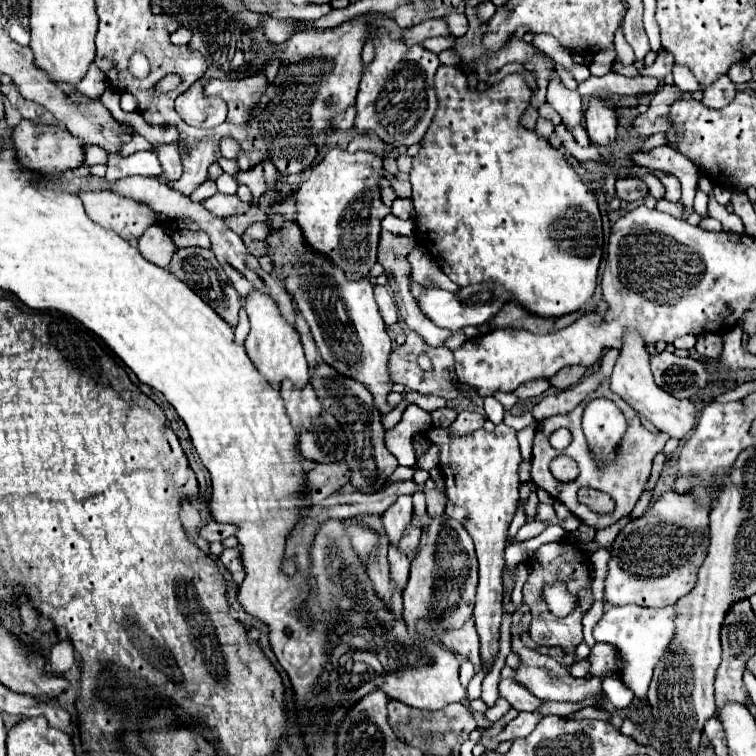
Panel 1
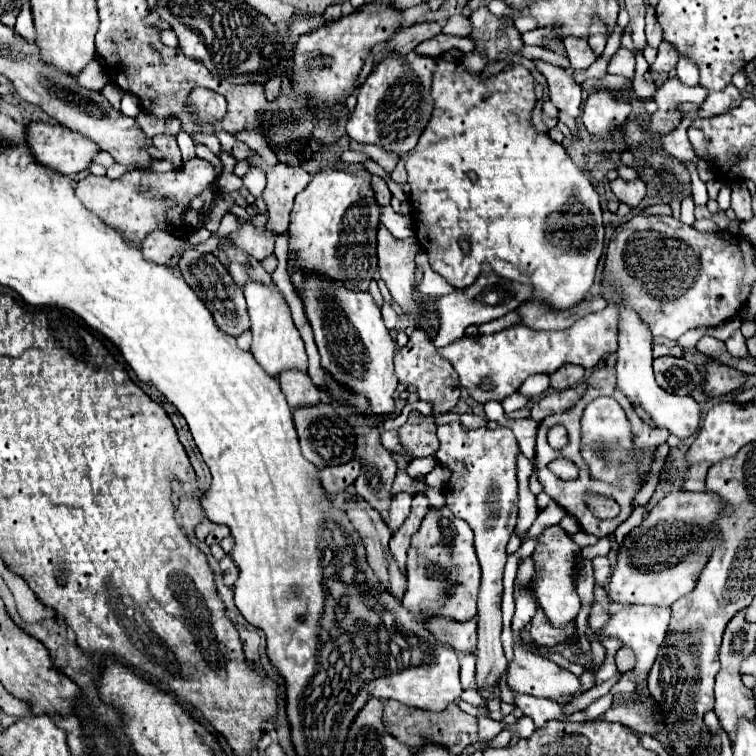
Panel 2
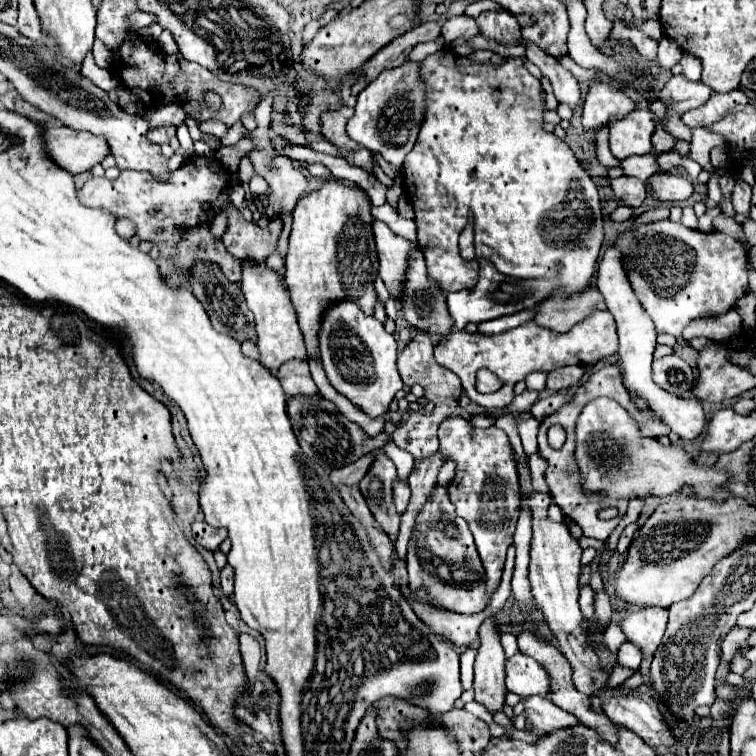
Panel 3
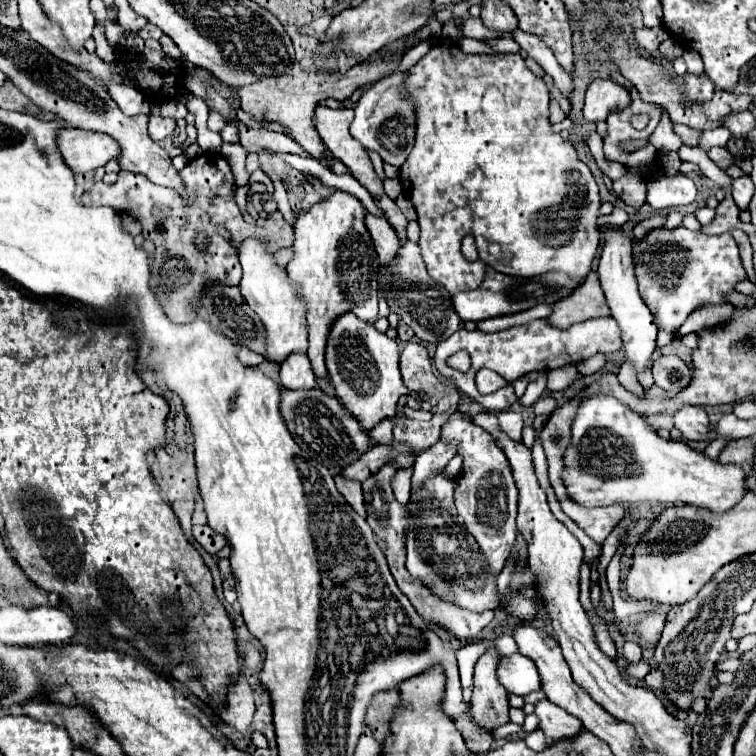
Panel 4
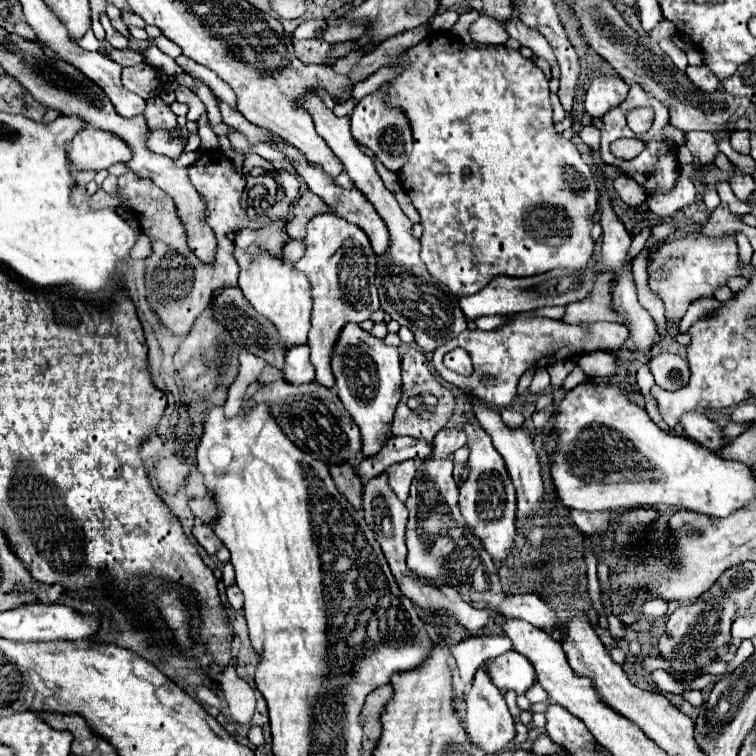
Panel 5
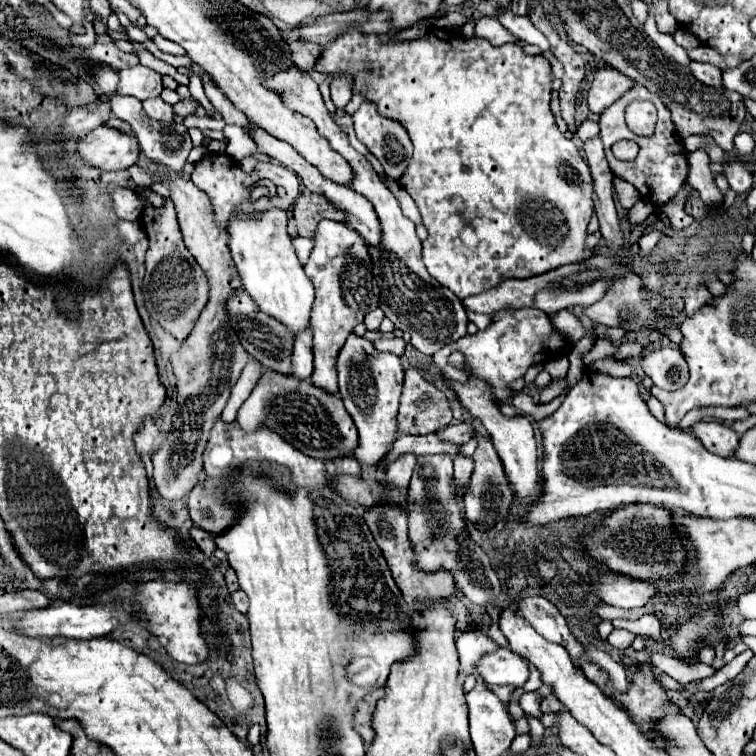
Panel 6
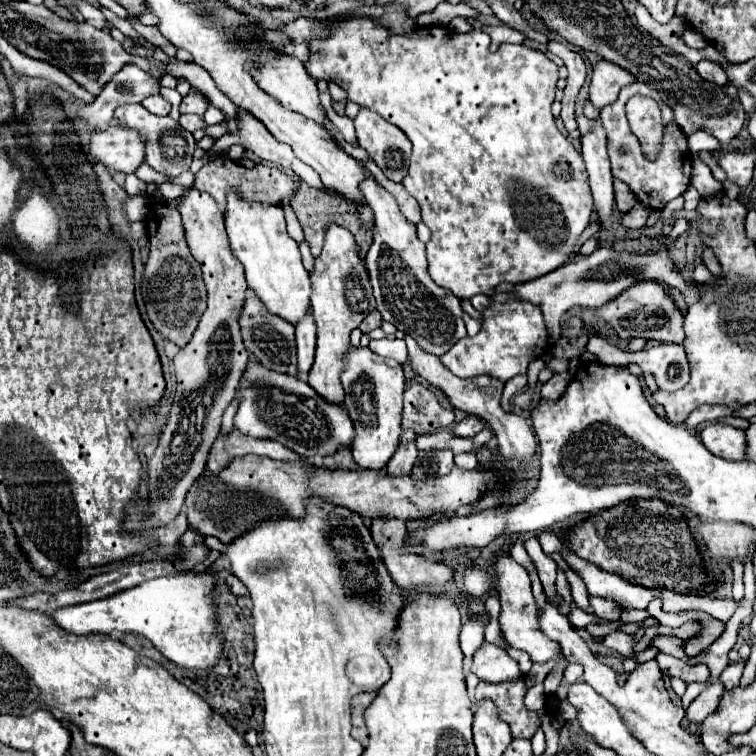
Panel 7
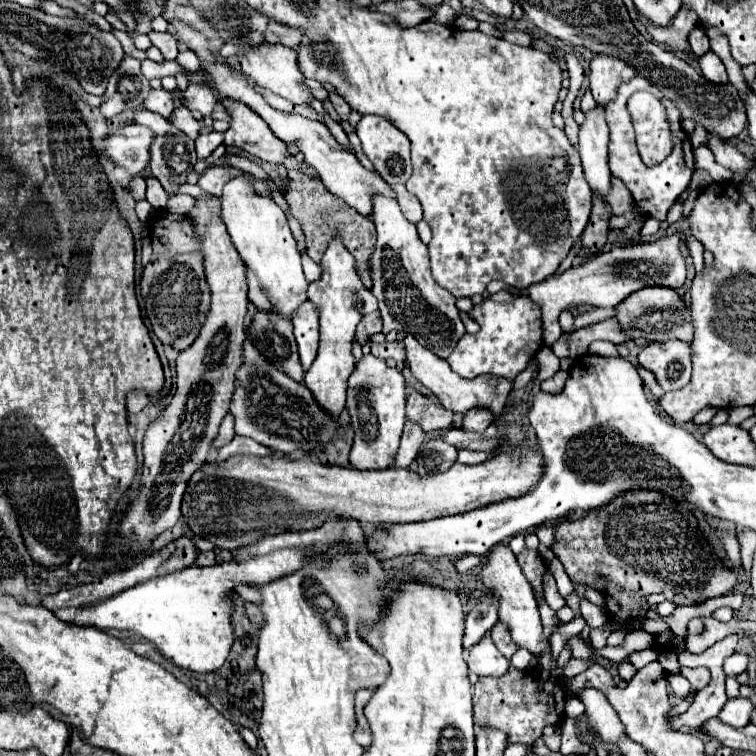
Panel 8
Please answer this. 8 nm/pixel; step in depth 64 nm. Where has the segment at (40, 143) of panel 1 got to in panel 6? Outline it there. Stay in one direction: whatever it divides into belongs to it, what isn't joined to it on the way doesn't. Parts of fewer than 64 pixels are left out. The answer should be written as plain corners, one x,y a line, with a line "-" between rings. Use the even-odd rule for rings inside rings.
100,126
78,140
80,160
100,170
126,170
138,160
138,152
136,140
108,126

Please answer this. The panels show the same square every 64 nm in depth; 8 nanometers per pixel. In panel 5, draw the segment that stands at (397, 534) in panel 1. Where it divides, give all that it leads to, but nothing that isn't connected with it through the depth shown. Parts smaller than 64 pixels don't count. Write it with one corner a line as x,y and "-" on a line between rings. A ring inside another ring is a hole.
412,460
394,464
392,468
388,468
388,476
390,476
388,478
388,484
396,492
396,496
398,496
400,502
406,502
408,500
408,490
410,490
414,472
416,472
416,466
414,466

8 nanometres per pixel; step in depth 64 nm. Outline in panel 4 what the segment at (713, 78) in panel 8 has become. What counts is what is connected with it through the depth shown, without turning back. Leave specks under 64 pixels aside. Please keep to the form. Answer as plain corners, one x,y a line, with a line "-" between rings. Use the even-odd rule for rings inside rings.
688,74
684,76
684,100
686,100
686,106
692,106
692,104
700,104
700,102
706,102
712,98
714,94
714,84
708,80
708,76
694,76
694,74

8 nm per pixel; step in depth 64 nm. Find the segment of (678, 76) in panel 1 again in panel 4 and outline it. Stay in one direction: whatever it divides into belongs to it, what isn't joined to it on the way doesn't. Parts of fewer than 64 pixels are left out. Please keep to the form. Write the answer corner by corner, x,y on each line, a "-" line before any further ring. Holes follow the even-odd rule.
684,50
682,58
684,58
686,66
688,66
688,72
692,72
692,74
702,74
702,72
704,72
704,68
702,68
702,58
700,58
698,52
694,52
694,50

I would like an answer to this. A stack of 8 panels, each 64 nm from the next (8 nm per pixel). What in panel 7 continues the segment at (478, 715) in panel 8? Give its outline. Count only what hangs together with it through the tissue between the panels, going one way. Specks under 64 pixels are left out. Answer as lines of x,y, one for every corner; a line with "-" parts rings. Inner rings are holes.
524,680
518,682
504,682
504,684
488,684
480,682
476,686
476,700
490,698
500,708
502,720
510,724
514,738
532,738
540,720
534,712
526,710
522,698
526,694

